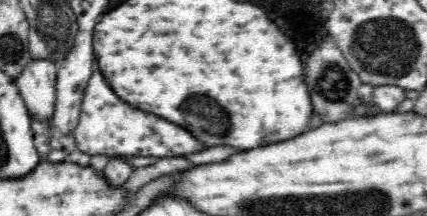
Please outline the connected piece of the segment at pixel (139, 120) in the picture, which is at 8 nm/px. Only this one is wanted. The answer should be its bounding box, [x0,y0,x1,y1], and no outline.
[74,71,202,157]

